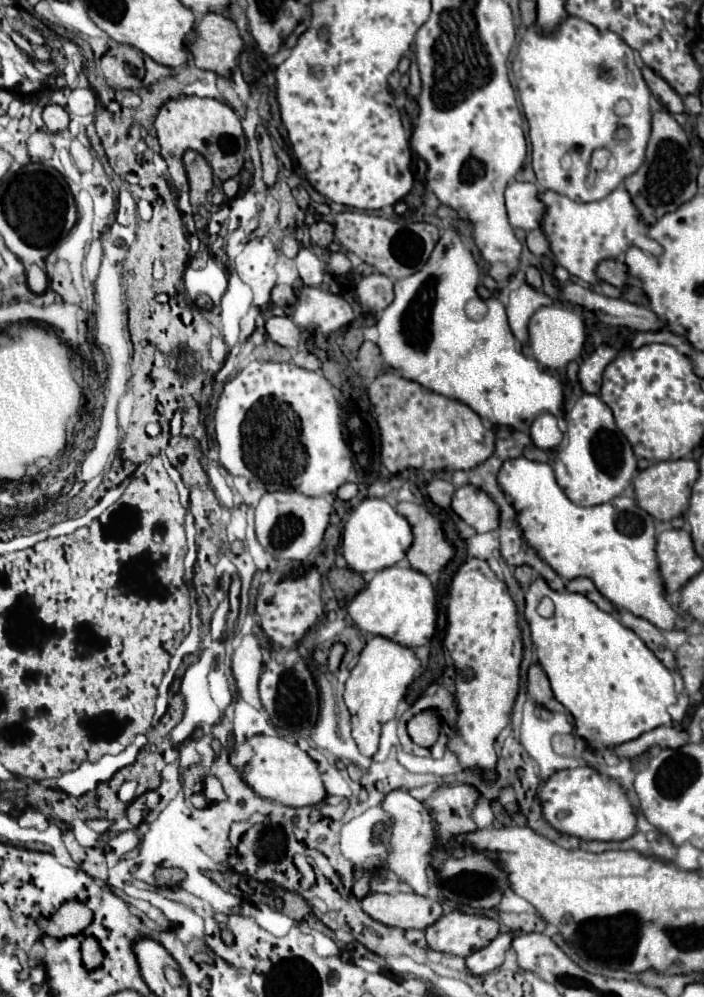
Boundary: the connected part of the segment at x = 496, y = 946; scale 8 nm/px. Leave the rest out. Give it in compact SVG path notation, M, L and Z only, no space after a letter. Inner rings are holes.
M500 932L488 946L484 946L482 950L476 950L466 958L468 970L476 976L496 970L504 962L504 956L512 946L512 938L514 938L512 932Z

